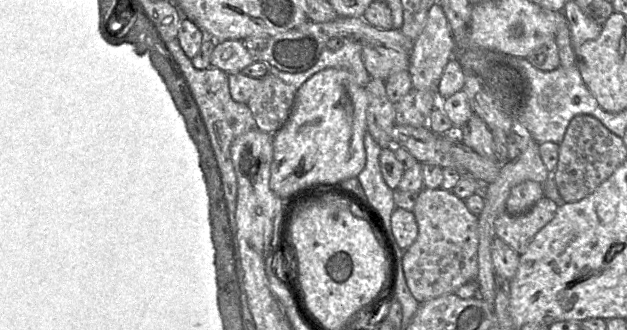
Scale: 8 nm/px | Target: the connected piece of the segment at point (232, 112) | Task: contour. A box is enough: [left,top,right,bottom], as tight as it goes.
[168,37,259,227]

